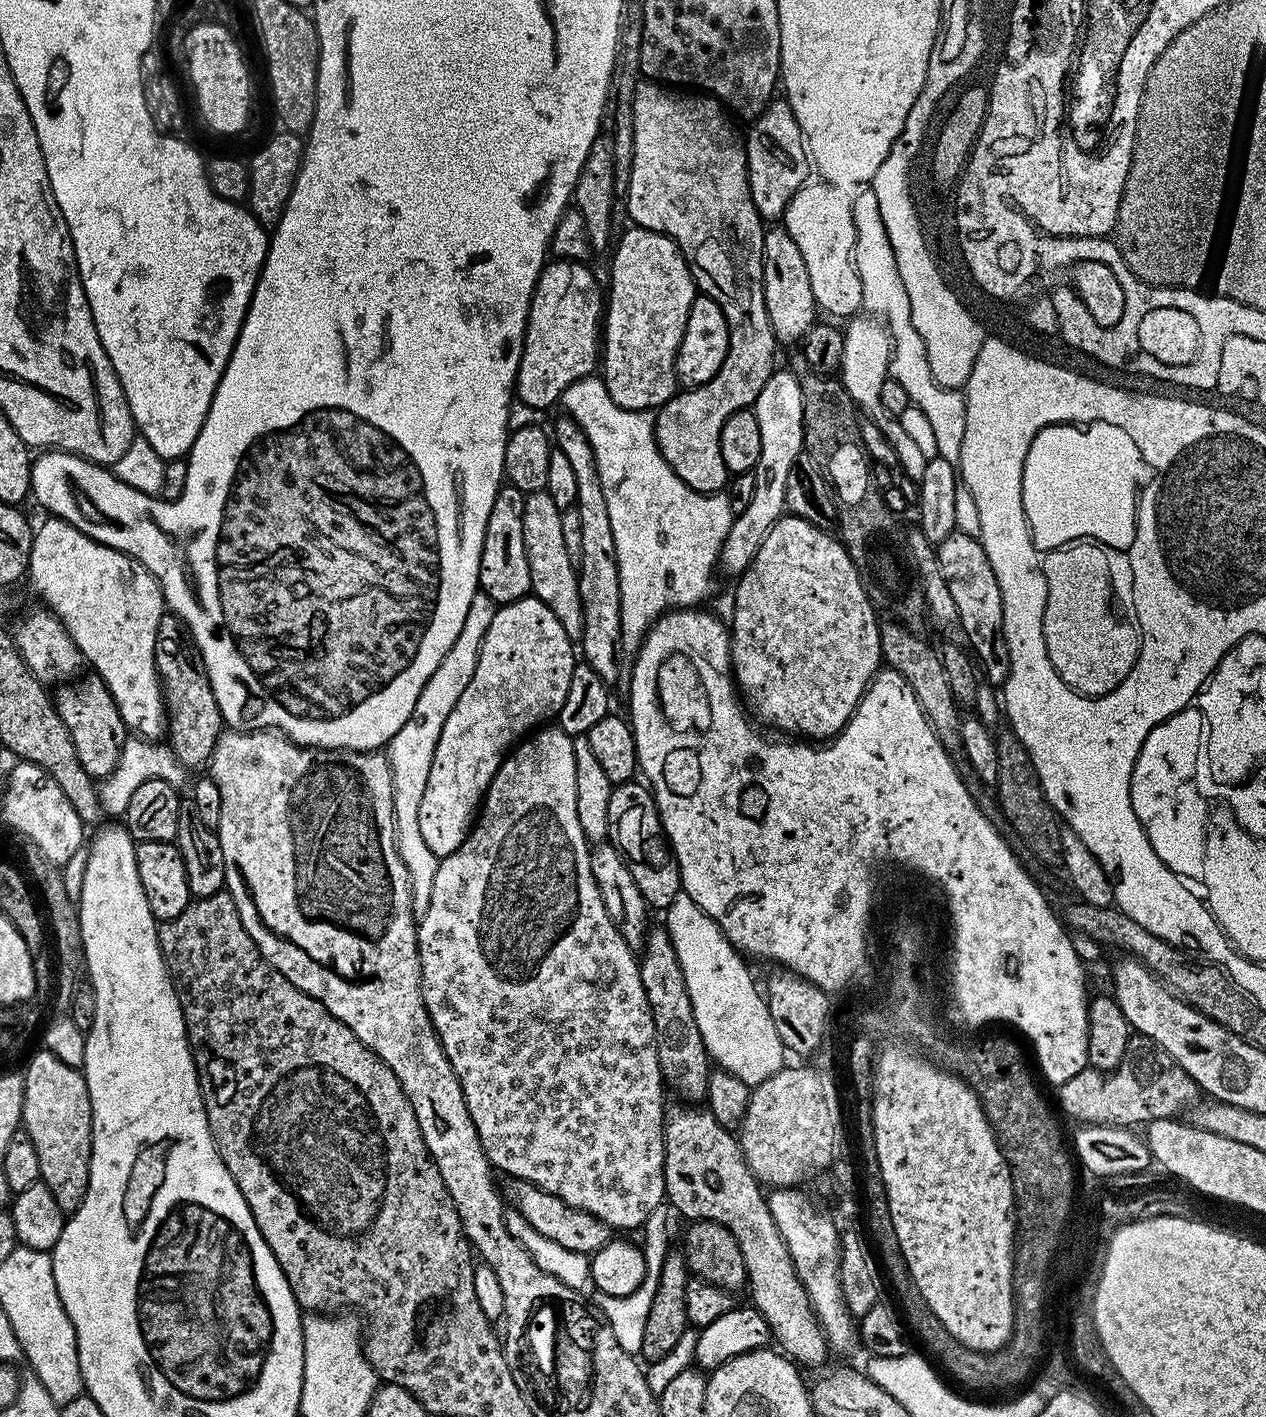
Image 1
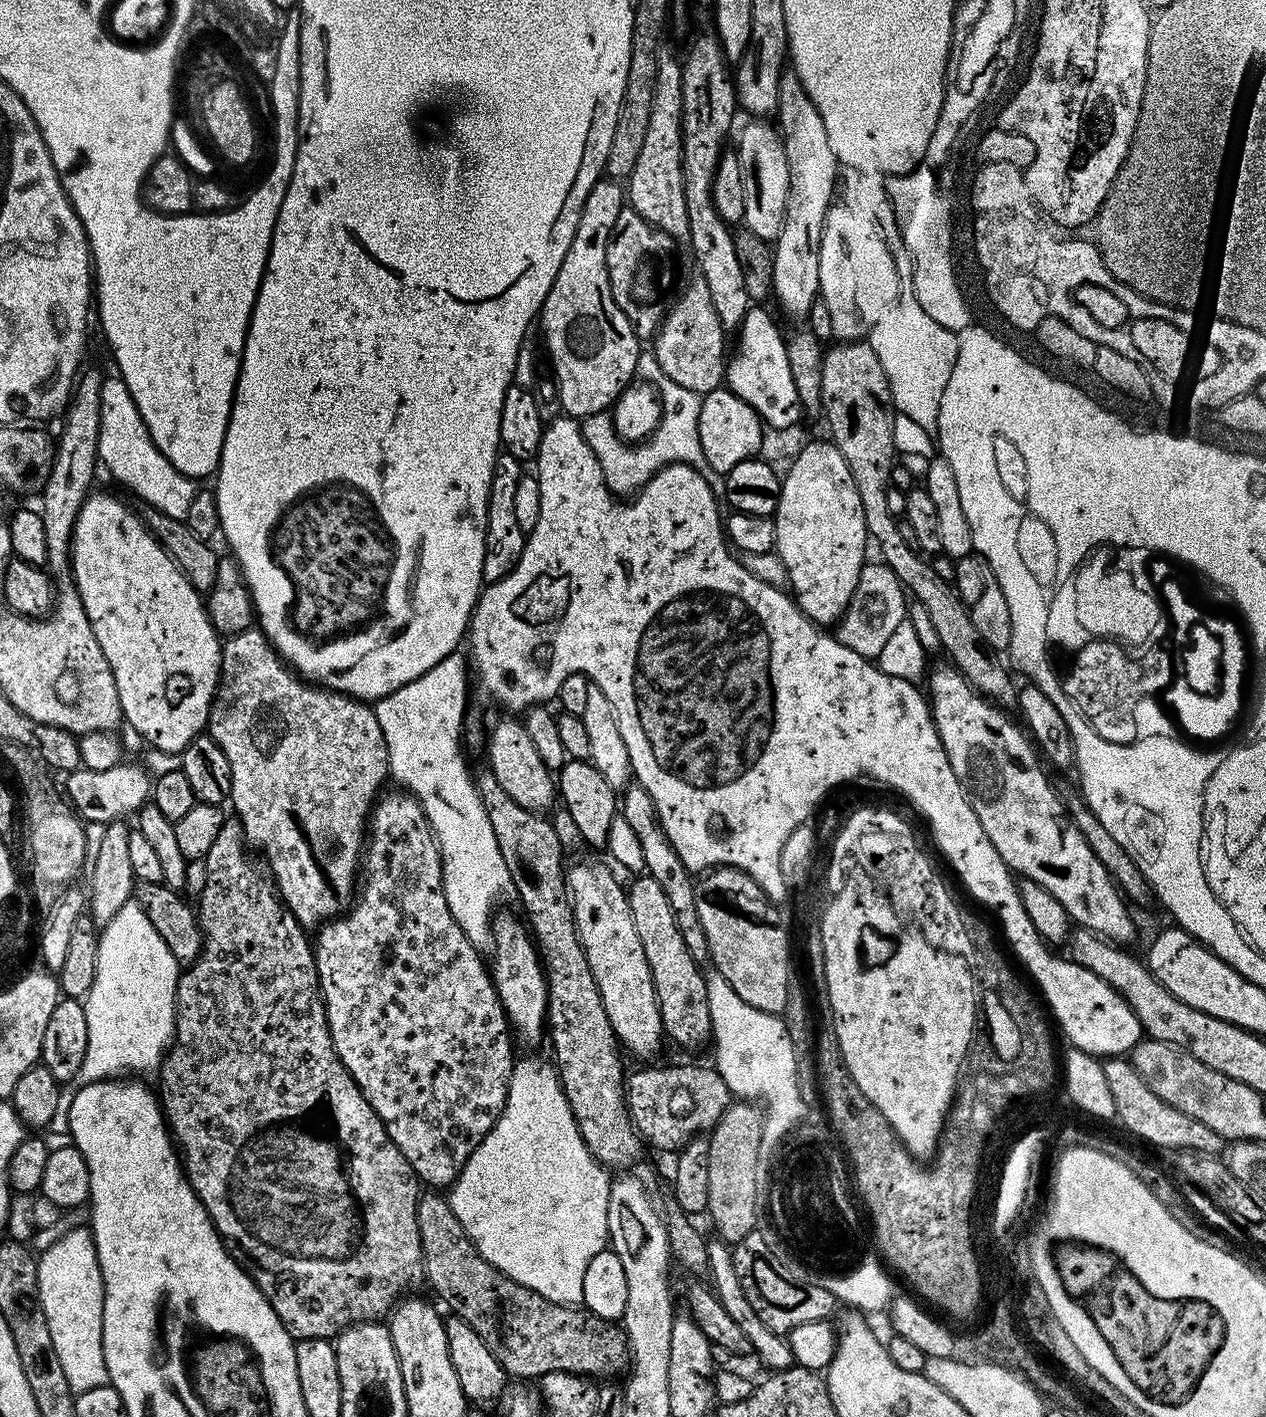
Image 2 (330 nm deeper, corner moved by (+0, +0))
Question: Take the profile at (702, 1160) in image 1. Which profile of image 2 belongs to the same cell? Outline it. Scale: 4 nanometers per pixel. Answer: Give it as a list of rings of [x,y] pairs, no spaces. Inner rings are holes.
[[[576,864],[573,868],[571,865],[571,867],[567,869],[566,875],[568,878],[568,899],[572,901],[572,913],[574,914],[574,922],[576,923],[576,933],[580,939],[582,950],[586,954],[586,962],[590,962],[590,970],[596,979],[598,994],[602,994],[602,1006],[606,1006],[606,1018],[610,1018],[610,1026],[614,1030],[617,1041],[619,1041],[627,1051],[629,1048],[636,1056],[652,1056],[659,1050],[660,1043],[665,1043],[666,1037],[664,1034],[664,1027],[662,1026],[660,1011],[658,1010],[658,1002],[654,994],[654,978],[650,970],[650,962],[646,962],[646,950],[642,950],[642,938],[638,938],[638,929],[634,927],[634,917],[630,914],[630,902],[628,901],[625,885],[623,883],[620,885],[619,882],[616,881],[615,874],[604,864]]]

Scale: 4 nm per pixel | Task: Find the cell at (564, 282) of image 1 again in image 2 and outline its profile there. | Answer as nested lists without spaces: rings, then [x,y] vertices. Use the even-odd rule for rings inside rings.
[[[611,178],[597,180],[582,206],[578,230],[574,230],[574,238],[570,242],[570,250],[566,250],[566,258],[562,258],[562,266],[558,266],[554,286],[550,286],[550,294],[546,294],[546,302],[540,308],[538,328],[540,324],[556,380],[560,383],[560,404],[572,418],[608,412],[636,376],[642,340],[630,318],[618,310],[618,302],[614,302],[614,294],[610,290],[610,274],[606,270],[606,246],[612,237],[614,222],[618,222],[618,214],[622,214],[625,206],[626,188],[623,183]]]

